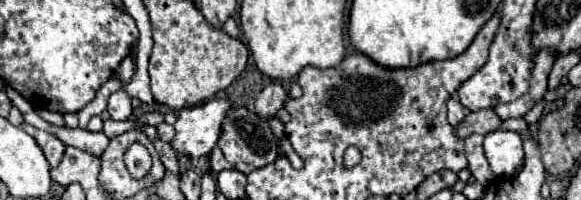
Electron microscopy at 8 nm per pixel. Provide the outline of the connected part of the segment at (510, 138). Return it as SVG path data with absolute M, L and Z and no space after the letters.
M495 130L485 136L485 156L495 176L511 178L524 164L523 141L514 131Z

